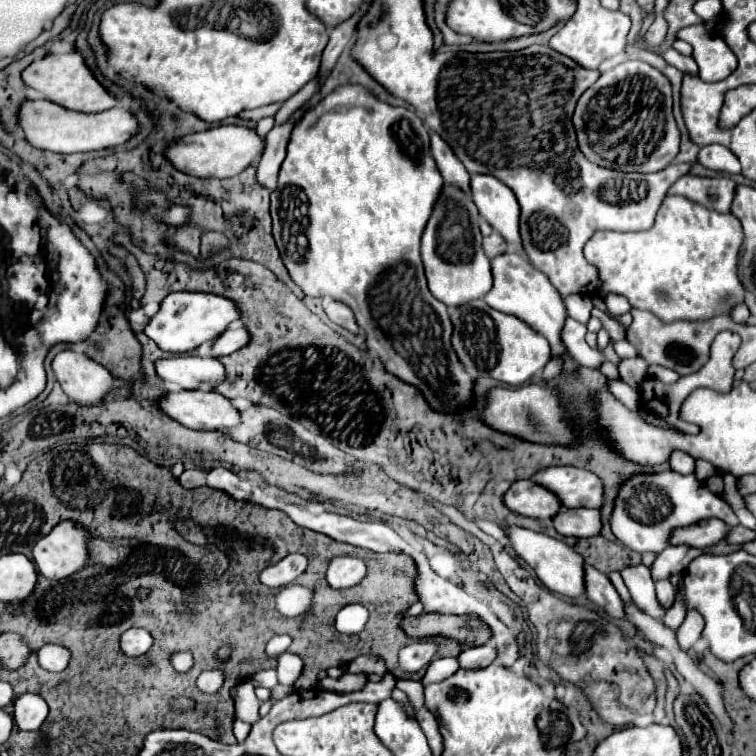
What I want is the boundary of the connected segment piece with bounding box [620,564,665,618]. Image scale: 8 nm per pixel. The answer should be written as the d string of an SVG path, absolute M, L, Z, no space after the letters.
M645 564L625 568L620 574L625 580L625 586L627 586L631 598L637 602L637 606L641 610L645 610L647 614L651 614L655 618L665 616L665 610L657 606L655 582L651 580L651 572L649 572L649 568Z

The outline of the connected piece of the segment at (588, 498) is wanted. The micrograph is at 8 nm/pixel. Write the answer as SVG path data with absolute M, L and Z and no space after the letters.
M557 466L545 468L535 476L535 482L557 492L559 500L567 508L601 508L603 506L603 484L601 480L583 468Z

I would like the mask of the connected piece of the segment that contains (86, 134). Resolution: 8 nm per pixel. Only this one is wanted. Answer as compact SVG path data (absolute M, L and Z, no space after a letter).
M23 100L23 104L19 104L17 124L31 146L49 152L61 152L61 154L91 152L91 150L117 146L127 142L137 132L137 120L133 118L133 114L129 114L119 106L97 114L85 114L85 112L59 108L57 104L47 100Z

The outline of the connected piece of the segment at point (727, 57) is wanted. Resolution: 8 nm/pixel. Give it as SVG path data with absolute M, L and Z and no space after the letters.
M705 24L681 28L677 36L693 46L693 58L699 62L699 76L703 82L725 80L737 68L735 54L719 36L707 32Z

